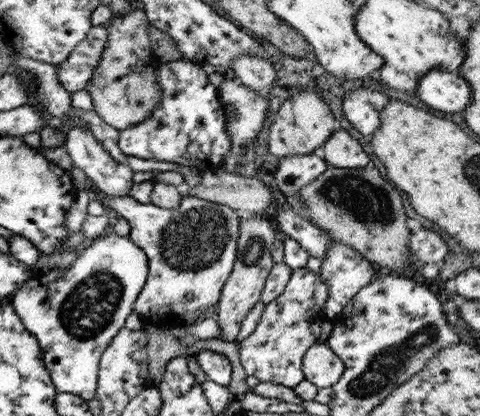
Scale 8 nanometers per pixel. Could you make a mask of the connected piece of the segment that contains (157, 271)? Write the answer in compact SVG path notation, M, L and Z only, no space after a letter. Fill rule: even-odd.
M98 192L95 199L103 206L108 205L115 212L119 212L121 218L128 222L130 225L128 239L134 242L147 257L149 271L132 307L132 312L139 316L144 327L179 329L195 324L197 320L203 320L216 311L220 290L229 277L235 260L240 219L238 213L223 203L206 201L184 193L180 195L179 204L172 209L155 206L151 202L147 204L137 202L128 194L111 197Z

